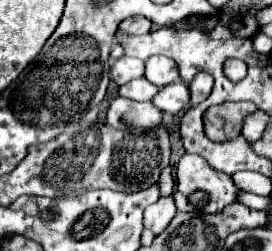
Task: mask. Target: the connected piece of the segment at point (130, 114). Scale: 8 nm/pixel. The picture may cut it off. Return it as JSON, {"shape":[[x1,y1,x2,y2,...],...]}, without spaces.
{"shape":[[117,97,107,111,107,123,117,129,131,129,131,127,153,127,161,123,161,111,153,107,153,103,145,101,131,101,125,97]]}

